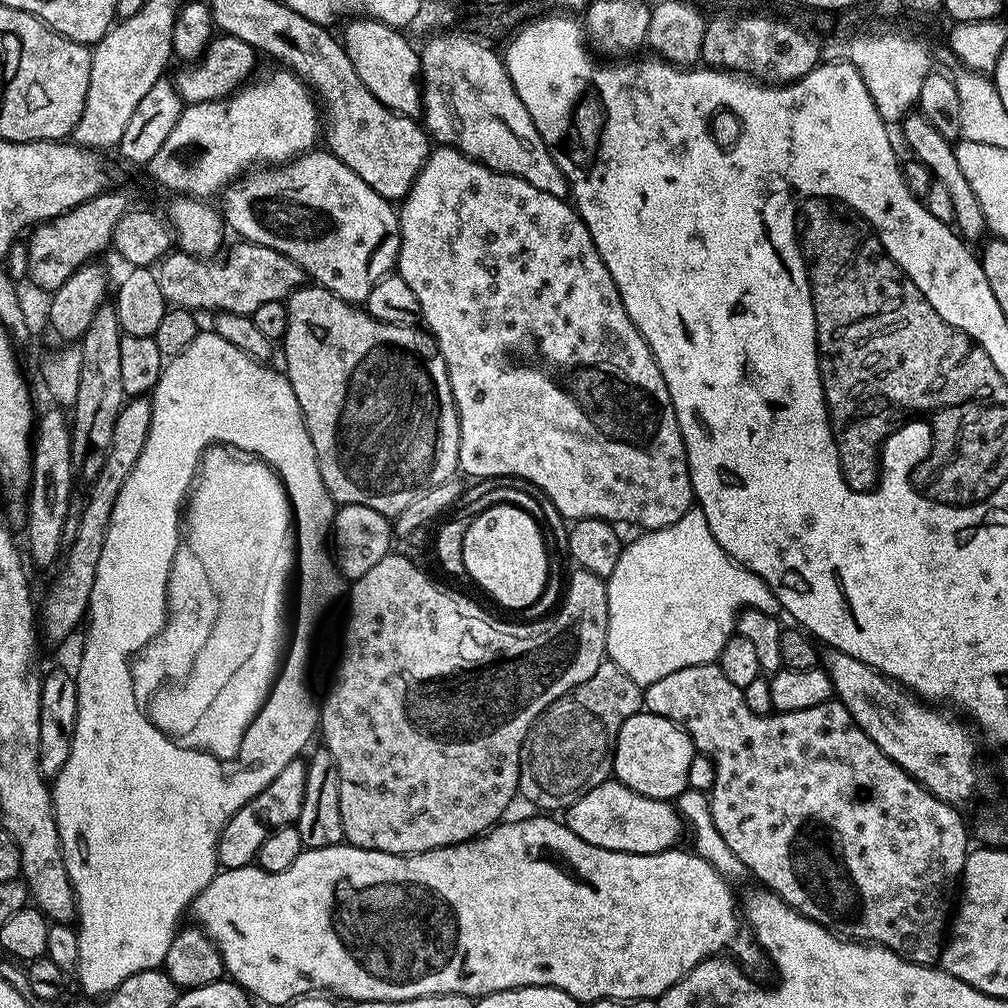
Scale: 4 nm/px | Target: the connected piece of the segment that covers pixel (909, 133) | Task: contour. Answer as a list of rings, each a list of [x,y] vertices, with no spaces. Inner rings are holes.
[[[913,110],[899,121],[898,128],[904,131],[904,140],[908,143],[908,148],[915,159],[920,160],[932,171],[932,178],[935,183],[946,186],[946,191],[950,193],[951,204],[954,206],[954,228],[965,241],[973,242],[980,235],[985,235],[986,225],[982,206],[978,206],[978,198],[974,198],[974,190],[970,190],[970,182],[962,175],[962,169],[958,166],[958,158],[953,141],[942,138],[934,126],[919,112]]]

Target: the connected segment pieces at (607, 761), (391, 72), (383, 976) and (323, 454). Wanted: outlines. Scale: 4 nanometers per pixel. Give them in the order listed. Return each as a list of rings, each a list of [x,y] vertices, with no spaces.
[[[605,662],[586,678],[578,687],[562,694],[530,726],[520,751],[520,790],[519,795],[525,796],[532,804],[537,804],[537,809],[552,810],[560,808],[566,810],[582,794],[590,794],[594,786],[604,783],[613,775],[612,755],[616,753],[616,739],[622,730],[622,722],[630,718],[635,712],[641,711],[644,702],[644,693],[641,685],[635,684],[618,665]]]
[[[352,18],[347,21],[342,35],[342,43],[350,62],[354,62],[354,70],[358,70],[358,78],[390,110],[394,110],[400,116],[419,117],[422,112],[422,77],[420,75],[420,53],[410,41],[404,37],[405,33],[399,28],[392,28],[389,24],[383,24],[377,20],[367,18]]]
[[[536,814],[540,816],[532,816],[529,820],[512,820],[501,822],[491,830],[484,833],[482,836],[477,836],[475,840],[467,840],[465,844],[451,844],[445,848],[435,848],[434,850],[426,850],[425,852],[417,852],[415,856],[399,856],[398,854],[386,854],[378,850],[366,850],[365,848],[355,848],[353,844],[341,842],[334,846],[326,846],[325,848],[309,848],[301,851],[298,858],[294,858],[294,862],[290,862],[290,866],[286,866],[286,870],[278,870],[277,872],[268,872],[265,868],[257,866],[255,863],[247,864],[241,868],[226,868],[217,871],[216,877],[210,882],[210,886],[206,886],[206,890],[202,890],[194,898],[190,907],[190,916],[193,916],[195,923],[209,938],[214,942],[214,946],[220,951],[220,957],[224,963],[225,973],[235,983],[239,984],[249,997],[261,1000],[264,1004],[280,1004],[280,1006],[287,1006],[292,1000],[298,1000],[302,996],[309,994],[316,994],[323,990],[325,993],[333,994],[337,992],[340,996],[345,996],[348,1000],[359,1002],[362,1000],[409,1000],[410,998],[418,998],[419,996],[437,996],[438,994],[462,994],[463,996],[471,996],[479,998],[481,996],[489,996],[495,992],[502,990],[510,990],[511,988],[529,988],[530,986],[546,986],[547,988],[557,988],[566,994],[570,994],[575,1000],[581,1002],[591,1002],[594,1000],[656,1000],[666,990],[670,990],[670,986],[674,986],[680,980],[683,980],[686,974],[690,974],[690,970],[694,970],[694,966],[698,966],[703,960],[707,960],[710,956],[719,956],[725,950],[723,948],[733,948],[736,951],[735,959],[739,961],[745,969],[753,970],[752,968],[760,968],[766,964],[765,957],[758,951],[758,945],[751,935],[743,936],[740,933],[740,924],[742,928],[742,916],[738,911],[738,900],[732,897],[729,881],[725,880],[723,876],[718,875],[717,872],[710,866],[710,862],[703,860],[701,856],[696,855],[695,851],[687,850],[688,852],[680,852],[681,850],[669,850],[666,852],[615,852],[614,850],[606,850],[600,848],[597,844],[586,842],[582,838],[578,838],[578,834],[574,834],[574,830],[570,830],[567,823],[563,819],[551,820],[551,815]]]
[[[301,286],[287,297],[288,325],[282,341],[284,347],[284,364],[290,386],[294,390],[294,398],[298,398],[298,406],[302,410],[302,418],[306,422],[306,430],[310,434],[310,442],[314,442],[314,454],[318,458],[318,470],[322,474],[322,482],[337,505],[361,504],[370,506],[370,510],[378,510],[383,516],[394,518],[404,507],[406,498],[434,484],[442,484],[445,480],[457,475],[460,459],[460,423],[456,413],[454,394],[450,386],[450,378],[446,370],[446,362],[440,353],[440,347],[431,332],[420,326],[411,324],[391,324],[375,320],[363,307],[350,304],[338,298],[330,290],[319,286]]]

